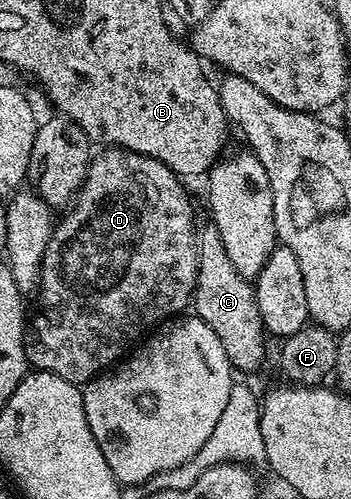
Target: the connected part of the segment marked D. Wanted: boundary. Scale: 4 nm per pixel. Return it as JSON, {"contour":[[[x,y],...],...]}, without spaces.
{"contour":[[[109,146],[98,152],[101,153],[98,156],[96,153],[90,159],[84,184],[78,190],[71,207],[62,215],[66,216],[62,220],[60,217],[56,221],[53,236],[49,239],[49,245],[45,251],[45,263],[41,266],[41,283],[39,285],[41,309],[34,316],[32,313],[31,339],[25,346],[26,361],[36,371],[50,372],[78,386],[88,384],[93,377],[99,376],[102,372],[114,367],[154,327],[152,324],[156,320],[165,322],[178,314],[184,313],[192,305],[193,291],[197,288],[199,228],[198,225],[193,225],[193,204],[189,201],[189,196],[185,193],[184,186],[181,185],[184,184],[182,177],[178,176],[176,172],[173,172],[163,162],[138,152],[132,152],[126,148]]]}

